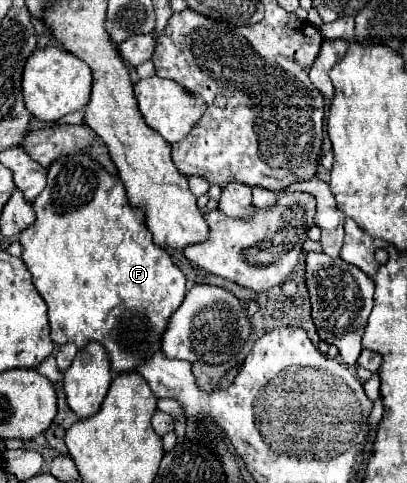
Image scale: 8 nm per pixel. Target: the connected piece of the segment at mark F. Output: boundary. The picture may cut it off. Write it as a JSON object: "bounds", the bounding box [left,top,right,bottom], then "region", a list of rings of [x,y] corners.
{"bounds":[20,154,186,374],"region":[[[88,154],[60,158],[60,162],[48,168],[46,180],[46,188],[34,200],[36,222],[20,234],[20,244],[24,246],[22,260],[32,274],[32,282],[48,304],[50,336],[58,346],[72,342],[84,348],[88,342],[102,342],[110,354],[114,374],[136,372],[140,364],[162,350],[162,334],[168,320],[184,302],[186,278],[172,258],[152,242],[144,214],[130,208],[122,182],[110,176]]]}

